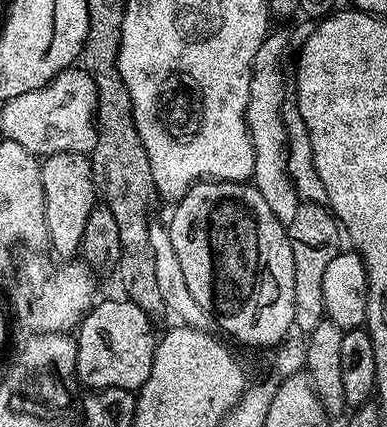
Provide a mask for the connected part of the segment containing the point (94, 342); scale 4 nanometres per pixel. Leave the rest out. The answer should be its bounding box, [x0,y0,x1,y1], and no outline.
[75,299,159,391]

